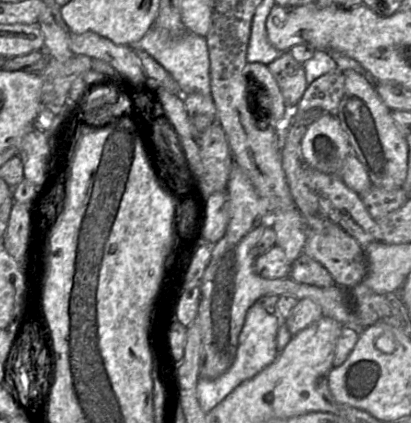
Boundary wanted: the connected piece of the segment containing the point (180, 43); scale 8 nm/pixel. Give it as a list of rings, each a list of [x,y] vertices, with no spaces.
[[[153,25],[143,38],[133,45],[133,49],[141,49],[156,60],[178,83],[182,95],[211,95],[210,58],[205,37],[188,31],[180,36],[172,36],[168,31]]]

